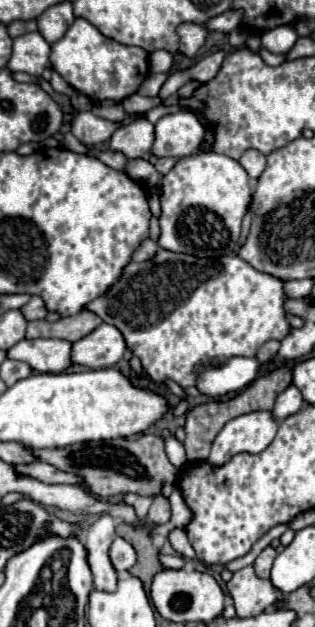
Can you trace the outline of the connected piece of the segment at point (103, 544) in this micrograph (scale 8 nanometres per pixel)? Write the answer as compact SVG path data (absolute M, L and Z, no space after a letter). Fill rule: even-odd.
M102 515L96 523L88 527L82 541L86 547L86 561L94 575L94 587L98 591L114 593L118 585L118 573L110 561L108 549L116 537L116 519L112 515Z

